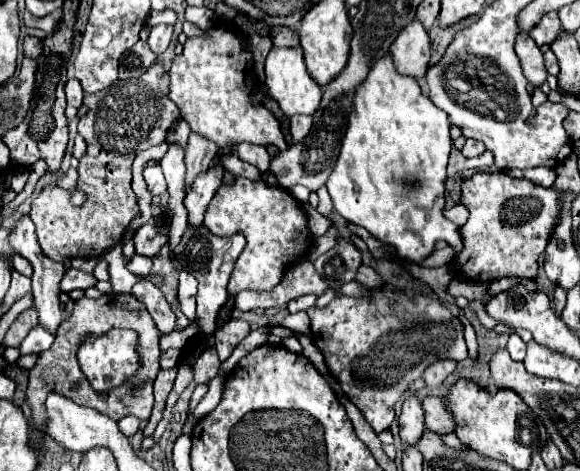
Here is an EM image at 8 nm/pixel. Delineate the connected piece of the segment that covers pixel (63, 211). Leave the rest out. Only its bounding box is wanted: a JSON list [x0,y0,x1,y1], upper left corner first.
[31,62,179,262]

